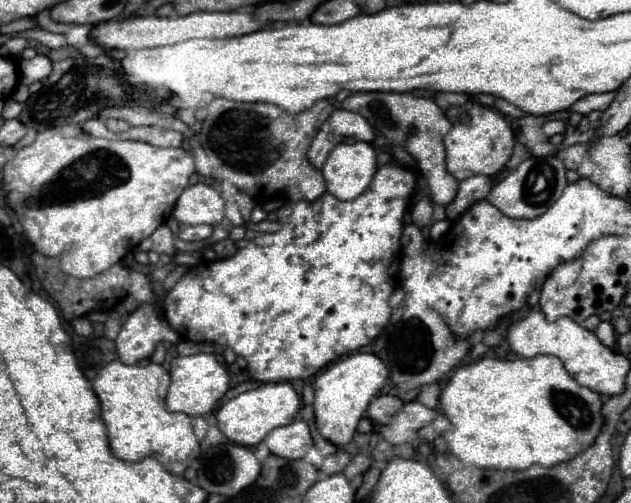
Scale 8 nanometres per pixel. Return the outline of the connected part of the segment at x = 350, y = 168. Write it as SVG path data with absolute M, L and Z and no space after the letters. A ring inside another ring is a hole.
M340 143L338 147L332 149L322 167L322 175L326 179L326 191L340 201L352 201L358 195L362 195L370 185L374 173L376 173L376 155L370 143L352 143L352 145Z

